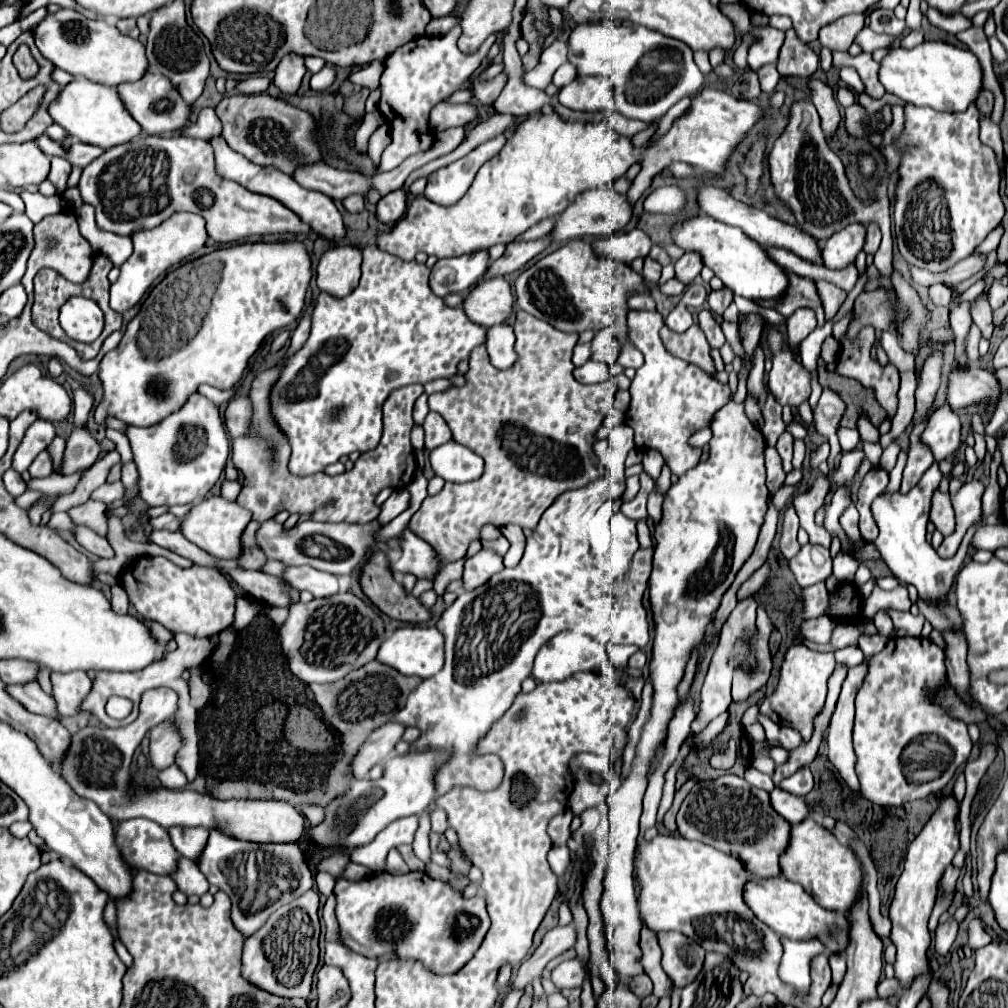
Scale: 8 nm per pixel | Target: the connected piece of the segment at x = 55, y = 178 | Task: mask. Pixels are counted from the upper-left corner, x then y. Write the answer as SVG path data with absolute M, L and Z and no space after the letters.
M53 156L53 158L51 158L49 180L55 184L55 188L57 188L57 196L59 196L59 198L61 198L61 194L65 194L65 190L67 190L69 174L71 174L71 164L69 164L67 160L63 160L63 158Z

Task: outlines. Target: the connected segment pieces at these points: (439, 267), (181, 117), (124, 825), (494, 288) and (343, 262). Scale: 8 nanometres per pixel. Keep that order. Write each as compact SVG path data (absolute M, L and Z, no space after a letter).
M479 250L463 258L437 260L437 264L431 268L429 286L439 298L445 298L447 294L453 292L465 292L485 274L487 264L489 264L487 250Z
M147 72L137 82L119 84L119 96L127 106L129 114L141 124L145 134L165 134L165 132L181 132L189 126L189 116L193 112L193 104L183 102L181 94L171 86L171 82L163 74Z
M125 820L115 830L117 846L133 868L171 876L177 870L181 854L173 848L167 832L149 820Z
M501 276L481 282L463 302L463 310L469 320L487 328L503 324L513 314L513 306L513 286Z
M353 246L329 248L317 266L317 288L335 298L345 298L361 278L361 250Z

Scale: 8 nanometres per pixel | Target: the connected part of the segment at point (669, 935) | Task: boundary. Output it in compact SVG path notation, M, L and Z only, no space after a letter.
M659 932L659 946L663 950L663 970L677 986L687 986L703 970L705 950L691 938L679 932Z

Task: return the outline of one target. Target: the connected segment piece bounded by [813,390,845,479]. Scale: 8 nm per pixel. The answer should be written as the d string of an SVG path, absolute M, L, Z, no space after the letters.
M823 390L823 396L817 404L817 410L813 412L815 416L815 428L819 434L823 434L829 444L831 444L831 454L827 459L827 464L829 466L828 477L832 479L835 470L835 458L841 454L841 446L839 446L839 440L837 440L837 426L839 426L839 420L845 412L845 404L843 400L831 392L831 390Z

